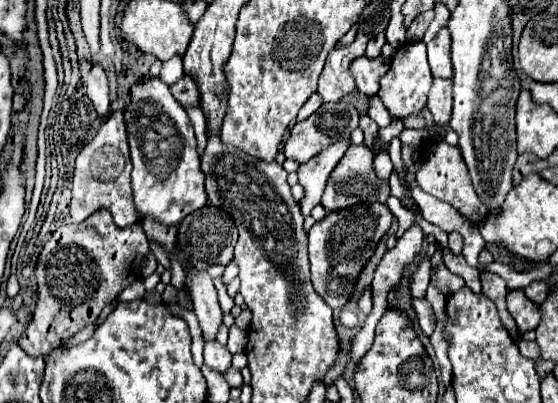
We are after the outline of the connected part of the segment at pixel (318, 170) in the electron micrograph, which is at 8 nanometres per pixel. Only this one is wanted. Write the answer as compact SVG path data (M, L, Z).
M338 140L336 144L324 148L324 152L318 152L312 160L300 166L298 178L300 178L302 188L306 190L306 196L300 202L304 216L310 216L312 208L320 204L328 176L334 170L334 166L340 162L340 158L346 154L348 146L350 146L350 140Z

